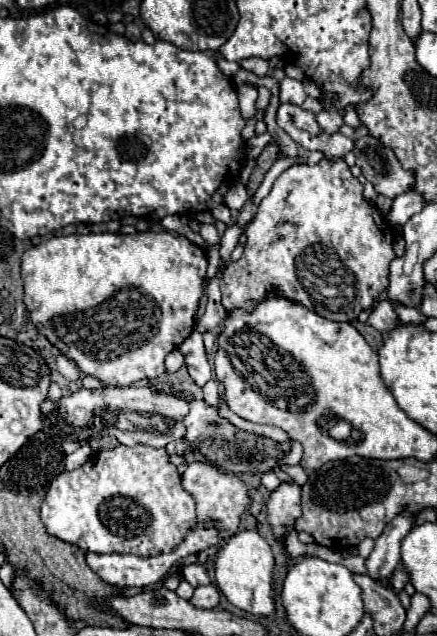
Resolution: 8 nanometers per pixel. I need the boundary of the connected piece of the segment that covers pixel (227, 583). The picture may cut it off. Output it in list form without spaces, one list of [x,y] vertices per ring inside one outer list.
[[[244,529],[238,535],[232,535],[218,551],[214,559],[214,577],[218,589],[228,597],[228,601],[252,615],[272,615],[272,569],[274,555],[270,545],[254,529]]]

